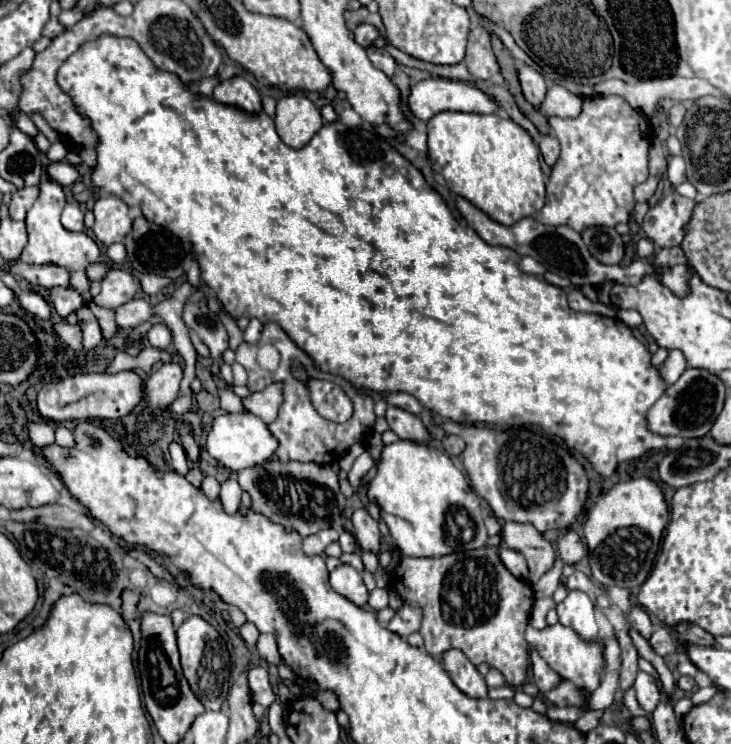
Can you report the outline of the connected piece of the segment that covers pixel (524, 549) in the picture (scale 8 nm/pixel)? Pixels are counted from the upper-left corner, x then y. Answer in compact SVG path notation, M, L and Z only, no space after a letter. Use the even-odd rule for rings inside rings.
M504 522L502 540L508 548L520 552L526 558L528 568L534 570L528 574L530 584L538 582L540 576L554 566L554 560L556 560L554 548L550 546L550 542L542 538L542 534L532 524ZM550 552L552 552L552 562L550 562Z

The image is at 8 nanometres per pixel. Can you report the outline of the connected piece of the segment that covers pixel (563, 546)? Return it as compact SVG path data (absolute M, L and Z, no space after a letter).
M568 530L558 540L558 558L566 564L576 564L584 556L584 544L574 530Z

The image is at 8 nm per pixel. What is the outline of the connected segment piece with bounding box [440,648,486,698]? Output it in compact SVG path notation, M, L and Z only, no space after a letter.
M452 648L440 656L440 662L452 682L470 698L486 698L486 682L464 652Z

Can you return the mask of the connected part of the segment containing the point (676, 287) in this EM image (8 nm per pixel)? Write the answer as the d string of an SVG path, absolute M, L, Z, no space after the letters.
M676 266L670 272L666 272L664 278L662 278L664 286L668 286L674 294L684 296L686 294L686 286L688 286L688 272L686 270L688 270L686 266Z

